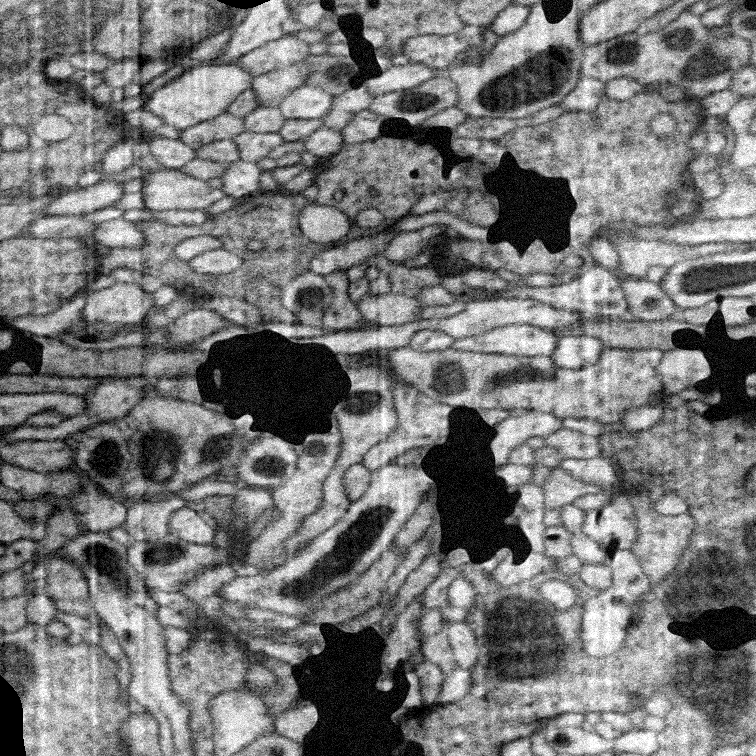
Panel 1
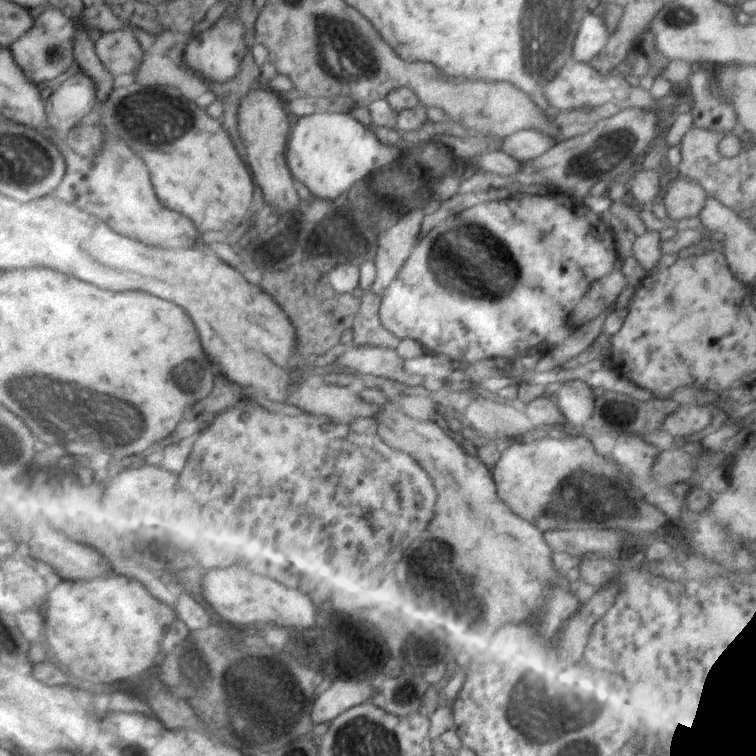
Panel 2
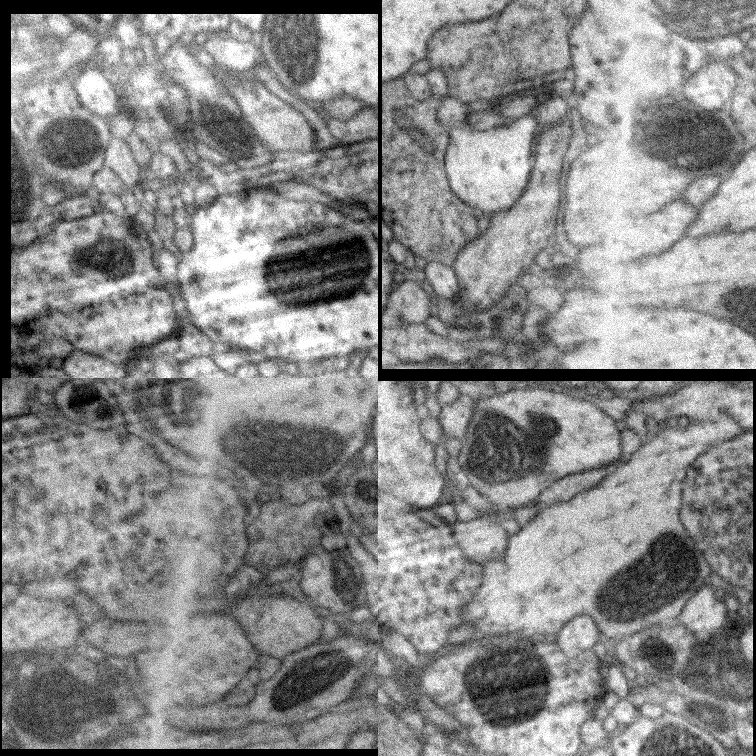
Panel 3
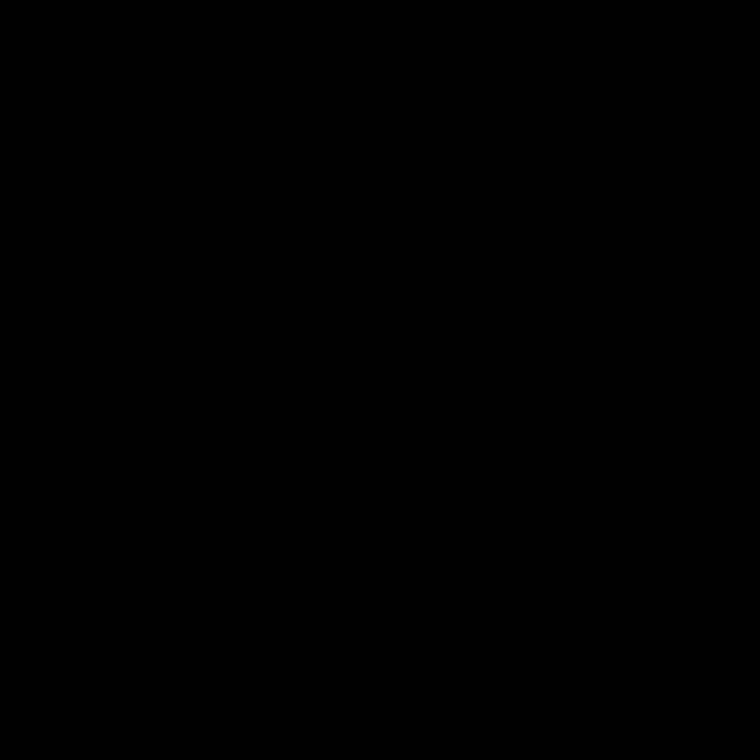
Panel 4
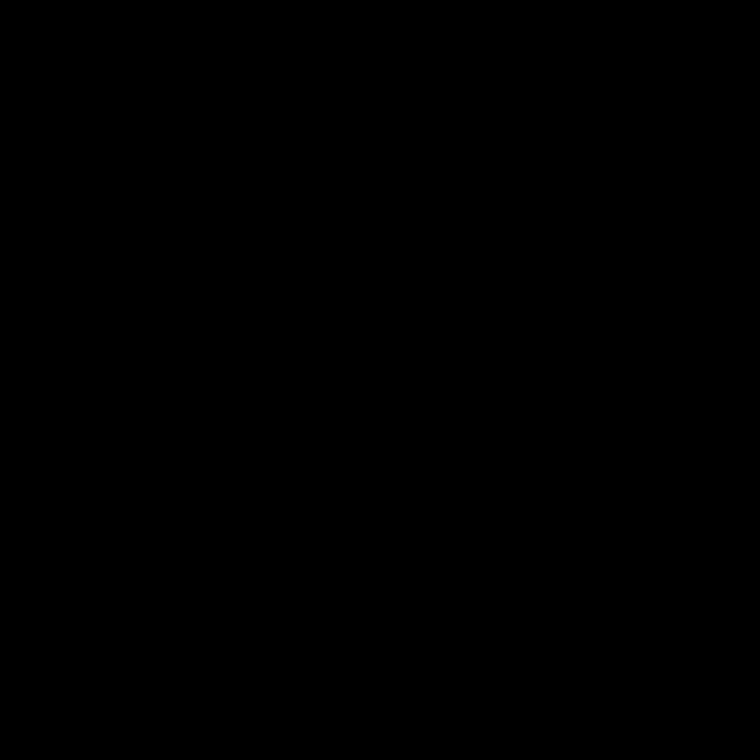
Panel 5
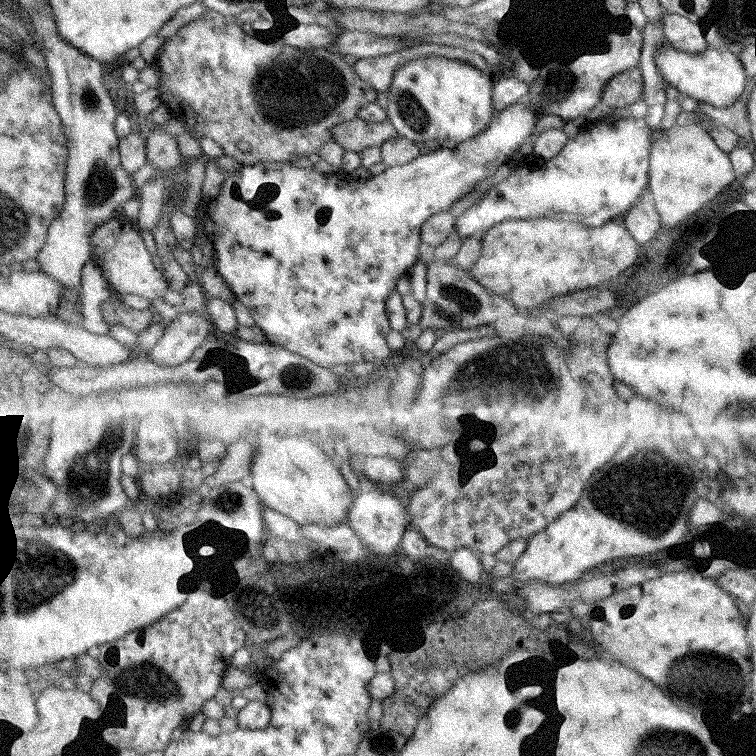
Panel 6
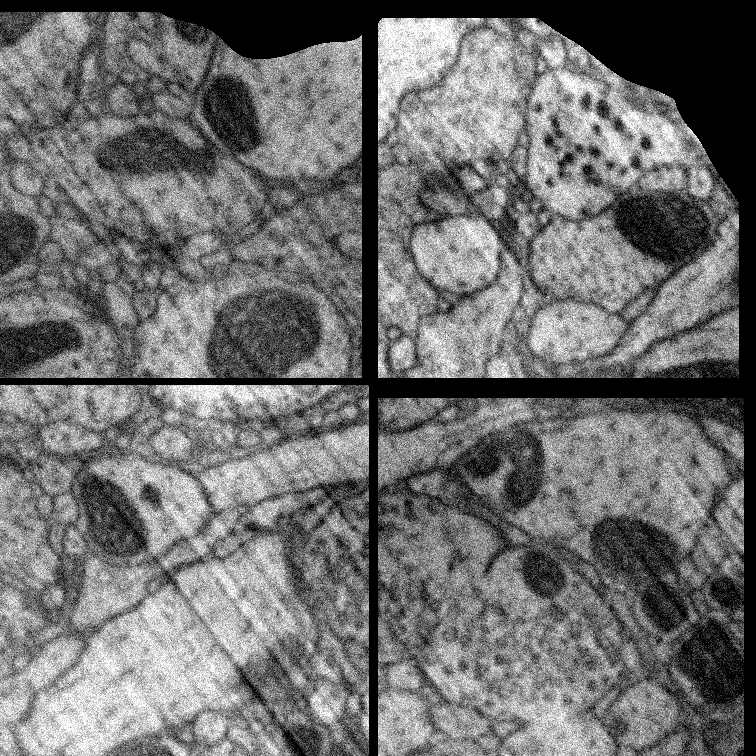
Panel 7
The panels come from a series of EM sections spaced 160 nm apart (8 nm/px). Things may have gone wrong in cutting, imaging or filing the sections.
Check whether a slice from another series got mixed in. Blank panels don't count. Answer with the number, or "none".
1

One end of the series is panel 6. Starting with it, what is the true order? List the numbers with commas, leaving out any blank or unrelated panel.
6, 2, 3, 7

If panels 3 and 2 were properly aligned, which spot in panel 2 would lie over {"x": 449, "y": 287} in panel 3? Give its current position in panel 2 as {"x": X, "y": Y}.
{"x": 337, "y": 289}

